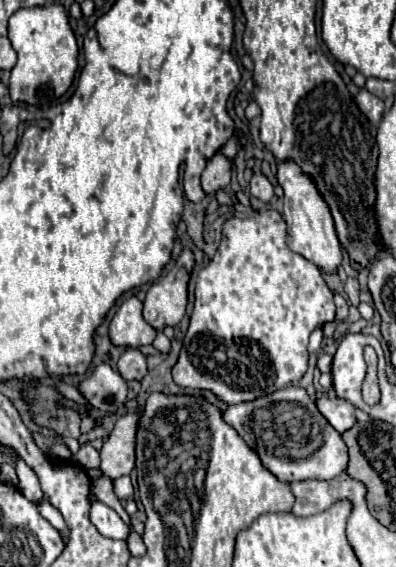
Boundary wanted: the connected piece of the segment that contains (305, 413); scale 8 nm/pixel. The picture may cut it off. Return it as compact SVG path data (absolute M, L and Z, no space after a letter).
M286 386L280 388L268 396L250 400L250 402L240 402L234 406L228 406L222 412L222 418L228 426L232 426L240 438L258 454L262 466L274 474L280 482L292 482L292 480L308 480L308 478L318 478L318 480L330 480L336 478L340 472L346 470L348 464L348 452L342 436L320 416L314 400L306 394L306 390L296 388L296 386Z

